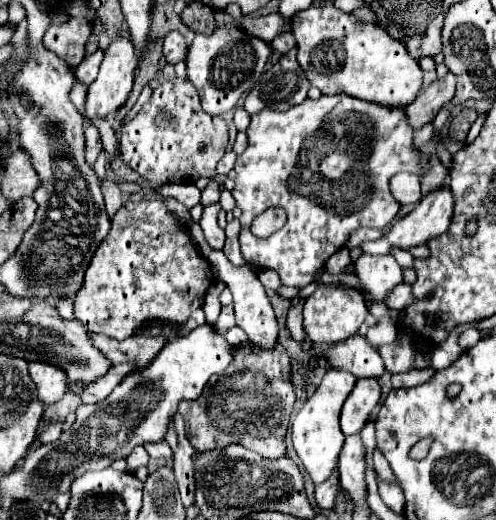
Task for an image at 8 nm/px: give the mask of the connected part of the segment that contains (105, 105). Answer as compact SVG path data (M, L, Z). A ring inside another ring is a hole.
M127 36L113 38L113 42L109 44L109 48L105 50L105 56L103 56L103 62L101 62L101 68L99 68L99 76L89 86L87 110L85 110L85 114L89 118L109 116L115 108L119 108L119 106L125 104L125 100L127 100L129 92L131 92L131 86L133 86L133 72L135 72L137 64L139 64L139 58L135 56L133 42Z

